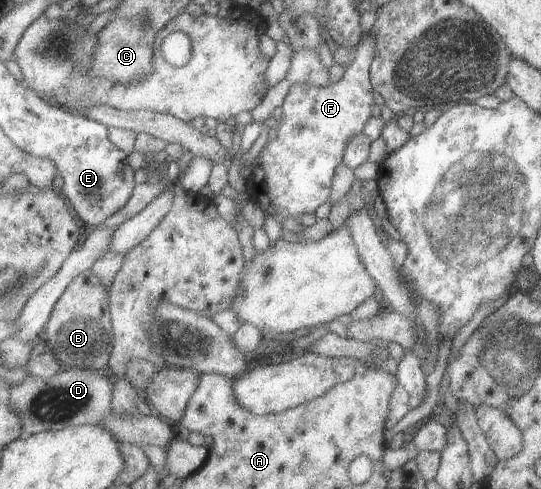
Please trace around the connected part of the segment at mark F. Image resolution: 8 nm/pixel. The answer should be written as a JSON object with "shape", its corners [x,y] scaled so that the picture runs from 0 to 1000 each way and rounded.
{"shape":[[[684,63],[673,70],[664,90],[652,102],[651,125],[643,131],[641,145],[625,168],[610,170],[601,178],[584,178],[547,170],[536,186],[536,196],[523,213],[525,237],[512,254],[512,272],[506,286],[494,292],[471,325],[464,366],[449,380],[464,391],[464,405],[471,405],[484,417],[484,425],[519,458],[532,446],[555,450],[562,438],[584,434],[588,421],[608,409],[614,397],[612,376],[625,344],[634,331],[636,313],[643,290],[665,274],[677,258],[677,249],[688,237],[688,213],[691,213],[693,184],[686,170],[686,131],[693,123],[695,78]]]}

